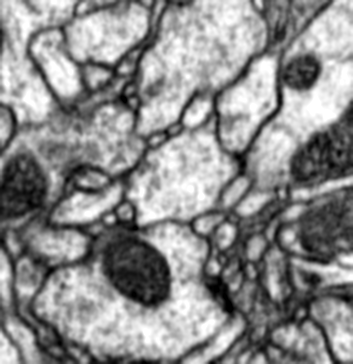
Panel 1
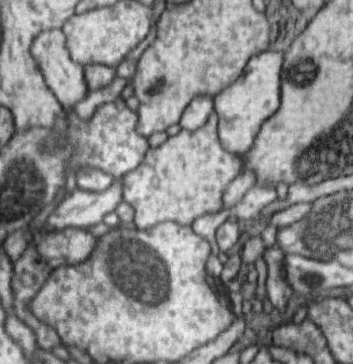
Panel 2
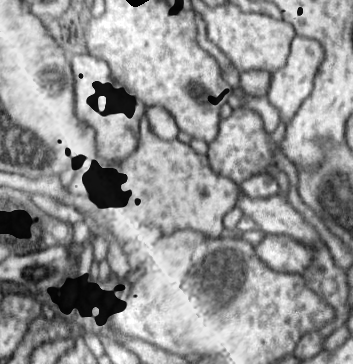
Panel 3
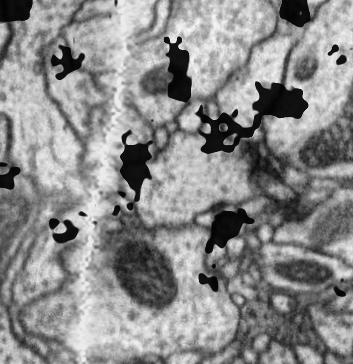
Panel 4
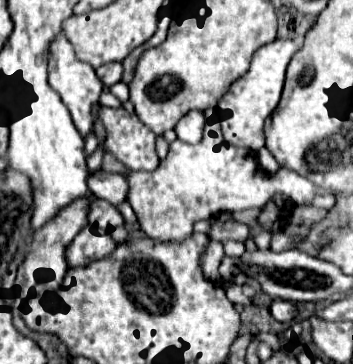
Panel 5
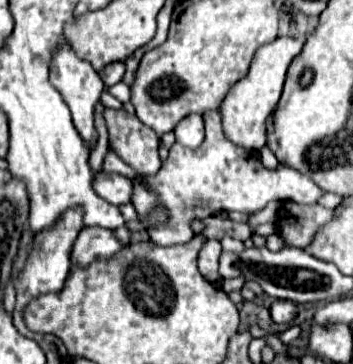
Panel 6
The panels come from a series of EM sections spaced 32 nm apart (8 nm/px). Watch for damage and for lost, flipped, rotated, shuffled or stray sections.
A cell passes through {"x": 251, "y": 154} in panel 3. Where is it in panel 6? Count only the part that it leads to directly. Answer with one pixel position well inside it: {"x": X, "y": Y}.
{"x": 135, "y": 143}

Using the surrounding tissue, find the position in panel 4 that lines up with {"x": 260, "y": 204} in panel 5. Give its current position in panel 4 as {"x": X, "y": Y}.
{"x": 260, "y": 197}

